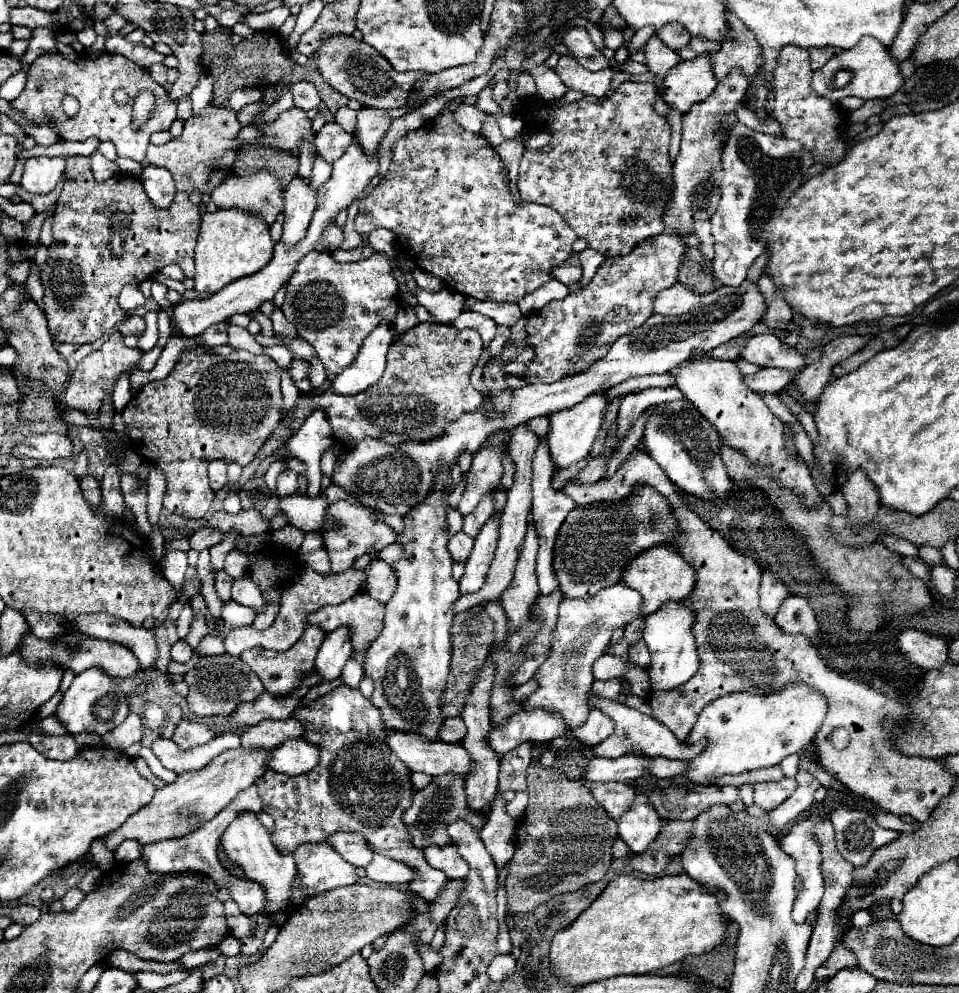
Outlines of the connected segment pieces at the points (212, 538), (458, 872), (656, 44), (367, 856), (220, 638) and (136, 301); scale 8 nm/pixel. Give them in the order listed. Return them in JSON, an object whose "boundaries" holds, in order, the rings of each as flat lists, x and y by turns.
{"boundaries":[[[200,529,200,531,196,531,192,537,190,537,190,547,192,549,198,549,198,551,204,551,204,549,210,549,210,547,214,547,214,545,218,545,220,541,222,541,222,537,224,537,224,533,222,531,218,531,218,529]],[[444,845,444,847,426,847,424,851,426,861,430,867,440,869,448,879,464,879,468,875,468,865,460,859,456,853,456,847]],[[652,35,652,39,650,39,648,45,644,47,644,53,646,53,646,65,648,65,648,69,658,75,656,85,662,87,664,75,680,61,680,57,678,57,668,45,664,45,664,43,658,39,658,35]],[[334,833,328,837,328,843,354,867,366,867,372,861,374,853,358,833]],[[218,629,218,631,210,631,208,635,204,635,198,645,198,653,200,655,222,655,224,653,224,633]],[[126,285,122,289,122,293,120,293,120,307,124,311,132,311,132,309,144,305,144,303,146,303,146,297,140,293,138,285]]]}

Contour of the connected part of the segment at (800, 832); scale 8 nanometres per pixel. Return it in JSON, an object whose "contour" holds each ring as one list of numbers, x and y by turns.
{"contour":[[812,815,808,819,792,825,790,831,784,835,784,839,780,841,784,853,788,853,796,861,796,873,798,873,800,883,802,883,802,887,798,891,798,897,794,901,794,911,792,911,794,923,804,923,806,917,808,917,808,913,814,911,820,905,820,901,822,901,822,891,824,891,822,873,820,873,820,861,822,861,822,857,820,857,820,845,818,845,818,841,812,835,814,825,820,823,820,821,822,821,822,815]]}

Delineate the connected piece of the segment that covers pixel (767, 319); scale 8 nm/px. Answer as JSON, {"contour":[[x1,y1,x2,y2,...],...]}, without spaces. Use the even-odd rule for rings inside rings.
{"contour":[[766,273,758,281,758,289,766,301,766,311,760,321,770,329,786,331,786,325,792,321,792,309,784,303,780,289,774,285,774,281]]}

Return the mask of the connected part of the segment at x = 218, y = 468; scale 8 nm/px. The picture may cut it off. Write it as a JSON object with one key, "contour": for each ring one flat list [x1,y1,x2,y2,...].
{"contour":[[212,461,210,465,208,465,208,477,210,477,210,489,216,493,216,491,220,491,226,483,228,483,228,479,226,479,226,463,222,463,222,461]]}

